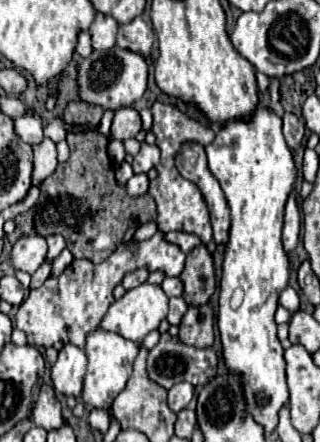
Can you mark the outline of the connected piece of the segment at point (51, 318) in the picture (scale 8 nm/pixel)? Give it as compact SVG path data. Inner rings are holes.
M156 232L146 242L120 244L116 252L100 264L92 264L90 260L72 260L72 264L58 278L48 278L38 290L30 290L28 298L22 302L16 314L16 328L26 332L28 344L32 346L48 348L62 340L84 348L86 334L98 328L108 306L112 304L112 290L128 272L148 268L150 272L160 270L166 276L180 276L184 270L184 260L186 254L178 246L166 242L162 232Z

